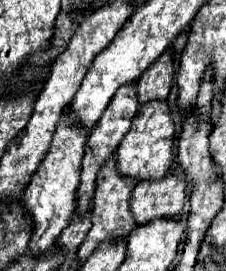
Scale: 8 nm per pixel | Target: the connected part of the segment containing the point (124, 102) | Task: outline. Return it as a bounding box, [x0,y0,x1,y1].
[77,84,139,212]

